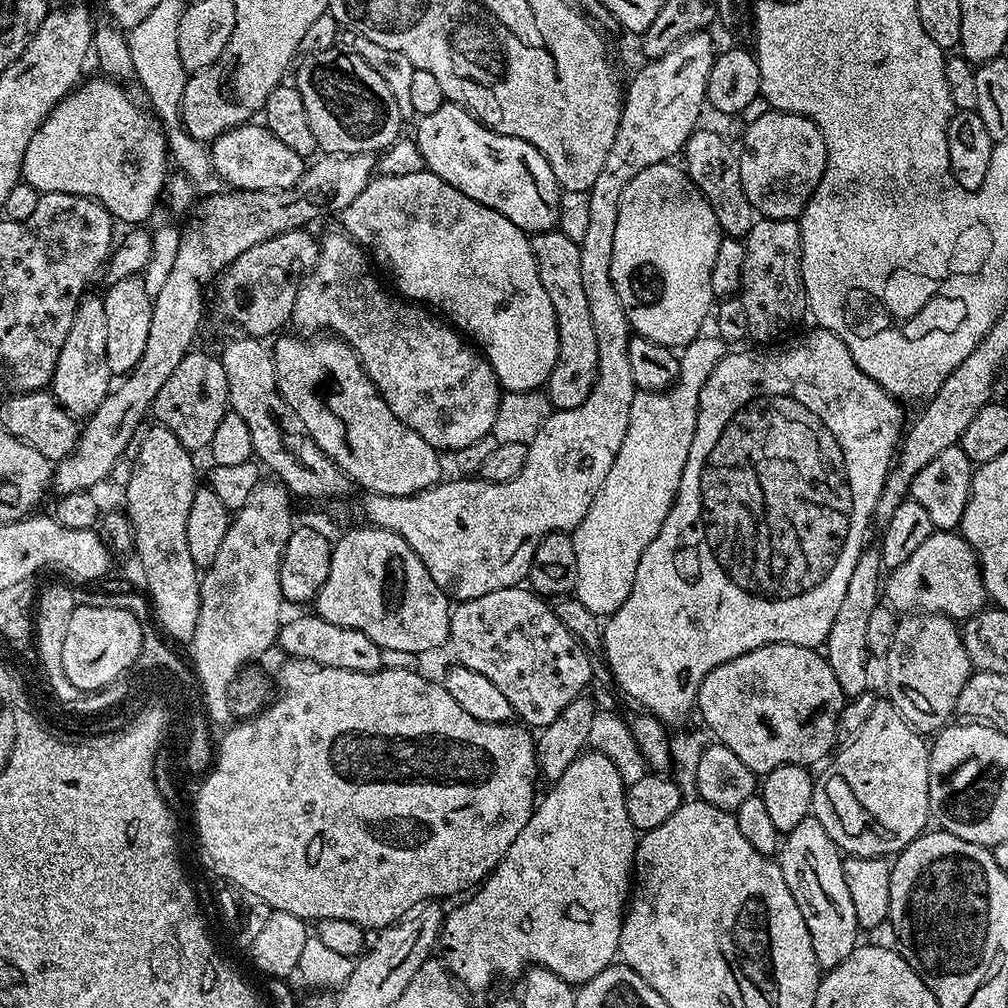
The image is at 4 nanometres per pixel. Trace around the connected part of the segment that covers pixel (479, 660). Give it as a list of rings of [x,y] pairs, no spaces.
[[[531,587],[503,588],[494,590],[494,594],[482,594],[482,598],[462,600],[451,609],[451,613],[448,638],[450,648],[456,651],[455,659],[477,674],[483,674],[489,682],[494,682],[494,686],[498,686],[500,693],[506,697],[506,702],[510,702],[513,713],[521,716],[519,719],[525,725],[536,730],[545,728],[577,696],[585,695],[584,687],[592,680],[589,649],[577,642],[562,622],[558,622],[553,605],[545,597],[536,595]]]

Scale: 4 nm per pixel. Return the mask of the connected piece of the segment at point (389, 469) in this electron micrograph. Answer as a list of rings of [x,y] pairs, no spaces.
[[[320,334],[312,339],[295,335],[281,335],[276,348],[274,344],[271,349],[280,393],[282,398],[286,398],[290,410],[298,414],[308,437],[344,471],[349,481],[353,485],[361,484],[365,493],[377,492],[387,496],[413,496],[441,483],[441,453],[432,448],[426,438],[403,424],[394,410],[390,410],[379,390],[373,386],[372,379],[365,373],[355,350],[332,334]]]

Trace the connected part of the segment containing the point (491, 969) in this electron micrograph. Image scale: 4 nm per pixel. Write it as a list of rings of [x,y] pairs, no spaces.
[[[585,750],[549,788],[500,865],[465,904],[444,917],[442,940],[448,943],[448,971],[469,993],[490,987],[499,976],[504,980],[523,977],[529,966],[545,968],[579,986],[617,959],[638,843],[636,828],[626,814],[625,784],[610,758]]]

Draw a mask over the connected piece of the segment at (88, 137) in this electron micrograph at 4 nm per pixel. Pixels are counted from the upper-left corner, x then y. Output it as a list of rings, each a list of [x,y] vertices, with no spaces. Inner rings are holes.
[[[99,78],[100,80],[85,79],[75,90],[63,96],[58,103],[53,106],[48,117],[42,122],[40,129],[30,138],[30,146],[26,146],[26,158],[22,158],[22,170],[20,171],[23,183],[37,188],[42,194],[45,192],[61,192],[62,194],[74,194],[75,196],[89,196],[91,200],[96,200],[112,215],[113,221],[120,220],[126,226],[143,225],[143,220],[156,208],[156,203],[161,203],[162,193],[165,191],[170,175],[170,153],[168,151],[168,141],[164,139],[164,129],[147,111],[143,112],[134,101],[128,97],[128,92],[123,83],[111,78]]]

